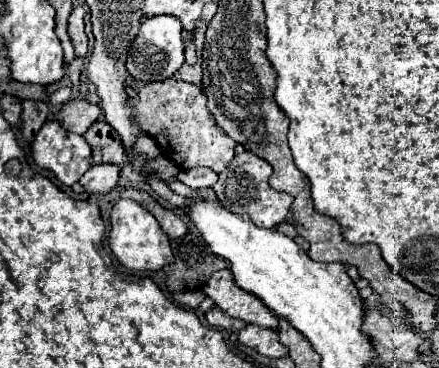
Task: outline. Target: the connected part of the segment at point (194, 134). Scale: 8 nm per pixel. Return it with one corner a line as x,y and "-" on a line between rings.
167,78
165,82
149,82
139,90
137,98
131,98
131,106
135,106
137,124
141,124
145,134
153,136
161,154
175,166
185,170
207,166
221,174
235,158
237,142
229,138
221,126
217,126
207,108
207,96
201,86
175,78

